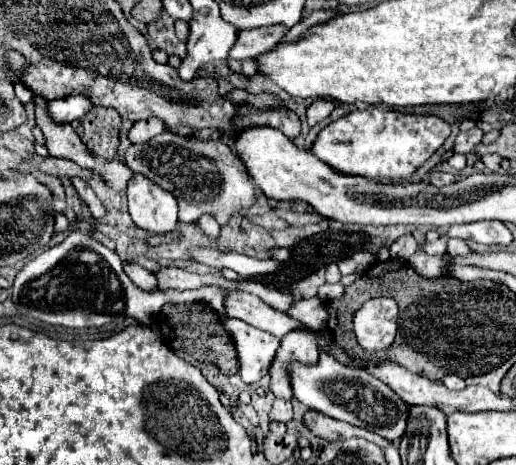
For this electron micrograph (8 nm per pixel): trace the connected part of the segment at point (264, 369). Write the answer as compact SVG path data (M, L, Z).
M228 318L222 324L232 334L236 344L240 358L240 370L238 370L240 378L246 384L258 382L262 376L268 374L276 350L280 348L280 340L236 318Z

